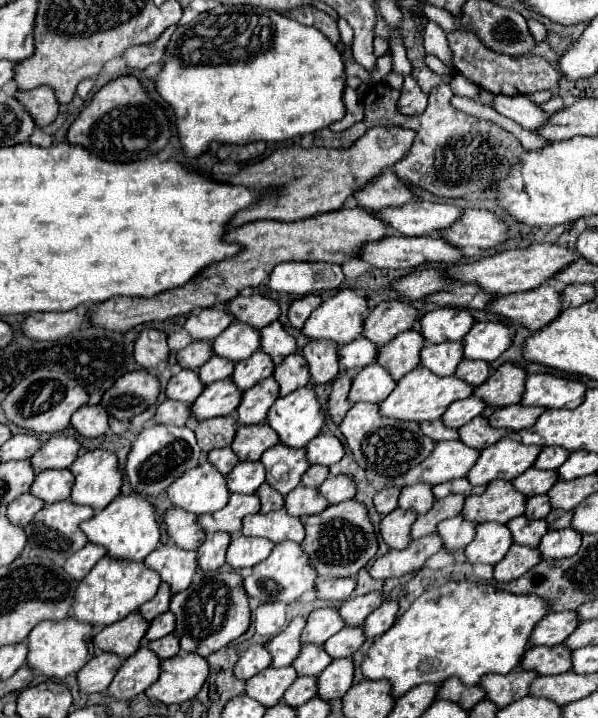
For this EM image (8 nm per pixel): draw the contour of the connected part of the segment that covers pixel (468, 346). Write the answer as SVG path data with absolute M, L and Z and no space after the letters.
M475 322L463 340L465 358L493 362L511 346L513 336L515 332L505 322Z

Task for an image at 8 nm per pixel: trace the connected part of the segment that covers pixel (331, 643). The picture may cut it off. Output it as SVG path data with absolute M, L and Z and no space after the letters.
M345 626L325 642L325 650L331 658L349 658L361 648L365 640L367 636L363 632L363 626L357 626L357 628Z

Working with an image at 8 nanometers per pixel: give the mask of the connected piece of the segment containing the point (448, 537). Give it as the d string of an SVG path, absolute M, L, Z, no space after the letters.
M455 516L455 518L443 520L437 532L447 550L459 550L459 548L465 548L475 538L475 526L477 524L473 522L465 522L463 516Z

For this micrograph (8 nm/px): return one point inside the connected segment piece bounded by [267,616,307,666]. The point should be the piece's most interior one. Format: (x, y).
(285, 647)

